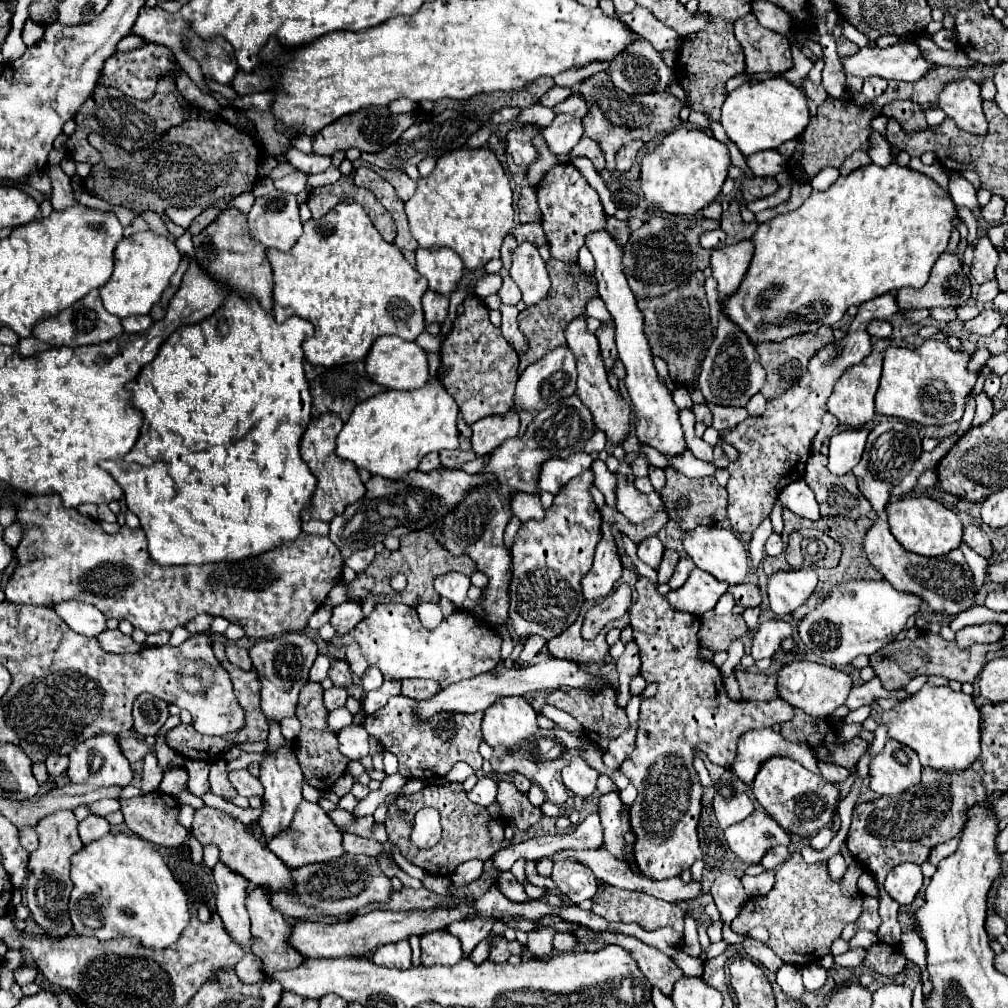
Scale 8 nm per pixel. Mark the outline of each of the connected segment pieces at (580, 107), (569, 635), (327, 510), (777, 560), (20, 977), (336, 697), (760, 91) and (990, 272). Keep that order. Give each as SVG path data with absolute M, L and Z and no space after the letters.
M573 93L571 97L567 97L563 103L557 103L557 107L553 107L553 111L559 115L559 113L569 113L573 117L585 117L587 113L587 105L585 105L585 99L579 95L579 93Z
M573 623L567 631L549 639L547 641L549 655L557 657L557 659L569 659L569 661L575 661L581 665L601 663L605 659L605 655L609 653L609 645L605 641L609 625L603 627L593 641L587 641L581 637L581 625L583 623Z
M325 413L317 419L313 419L301 439L301 457L309 465L311 473L317 477L317 489L313 497L313 507L303 515L303 521L327 521L333 519L333 515L341 515L351 503L359 501L365 495L365 483L359 477L357 467L353 463L345 463L335 453L335 439L339 431L343 429L343 421L335 413Z
M784 552L776 557L765 557L765 561L763 561L763 571L767 575L773 575L777 571L787 571L787 569L789 569L789 563L785 561Z
M23 967L19 971L15 971L15 981L19 983L19 986L23 987L29 983L35 981L35 975L37 975L37 969L35 967Z
M331 687L325 691L323 695L323 701L325 701L325 707L329 711L333 709L339 709L339 707L345 707L345 701L347 701L347 689L341 689L341 687Z
M773 77L755 83L743 83L731 91L721 107L721 125L727 137L739 147L739 151L749 157L757 151L777 149L789 139L799 137L809 123L807 99L803 93L785 81L783 77Z
M981 237L975 245L975 259L971 267L971 275L977 283L987 283L995 279L995 267L999 263L997 249L991 245L987 237Z

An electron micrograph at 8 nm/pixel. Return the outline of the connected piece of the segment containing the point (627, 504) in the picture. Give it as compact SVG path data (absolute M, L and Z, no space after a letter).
M621 465L617 469L617 479L617 511L623 513L631 523L643 523L653 519L659 511L667 511L659 491L643 495L633 487L631 467Z

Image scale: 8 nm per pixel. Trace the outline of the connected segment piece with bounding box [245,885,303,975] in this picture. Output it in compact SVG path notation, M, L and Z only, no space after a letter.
M251 885L247 889L247 913L251 917L251 933L253 937L261 939L257 941L257 947L253 947L253 953L257 953L263 961L263 971L265 975L273 975L273 971L283 971L283 969L293 969L303 963L301 955L293 951L293 947L285 947L285 935L289 935L289 925L279 909L273 907L271 903L271 891L265 885Z

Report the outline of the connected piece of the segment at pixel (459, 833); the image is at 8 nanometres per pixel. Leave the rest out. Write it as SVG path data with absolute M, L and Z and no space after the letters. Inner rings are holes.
M447 783L447 785L431 785L413 795L399 797L393 805L389 805L385 829L389 833L389 839L399 845L403 857L407 857L411 863L415 863L417 867L425 869L431 875L451 875L461 863L471 861L471 859L487 861L495 855L495 851L505 847L505 843L489 843L489 839L485 839L485 819L489 819L489 811L477 803L471 803L471 799L467 797L461 783ZM423 807L435 807L441 813L443 837L441 837L439 845L433 849L417 849L409 841L411 823L407 823L407 821L411 821L413 815ZM401 809L407 811L407 819L403 819L403 821L399 817Z

